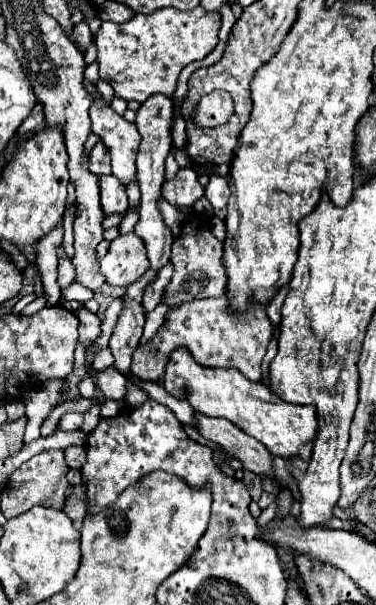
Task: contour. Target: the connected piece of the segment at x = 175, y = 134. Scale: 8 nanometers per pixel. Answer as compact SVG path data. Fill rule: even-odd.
M176 105L177 113L174 117L174 125L171 131L173 145L178 149L184 148L187 143L186 122L180 113L180 106Z

